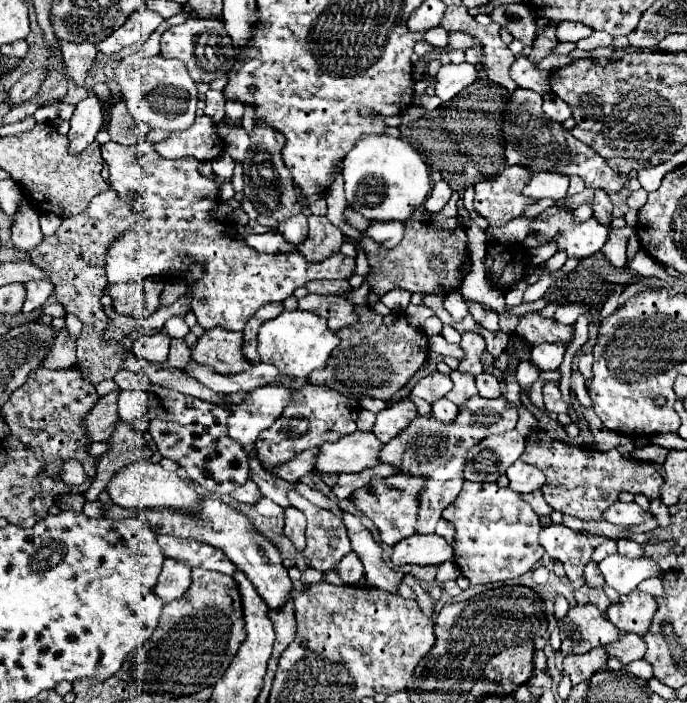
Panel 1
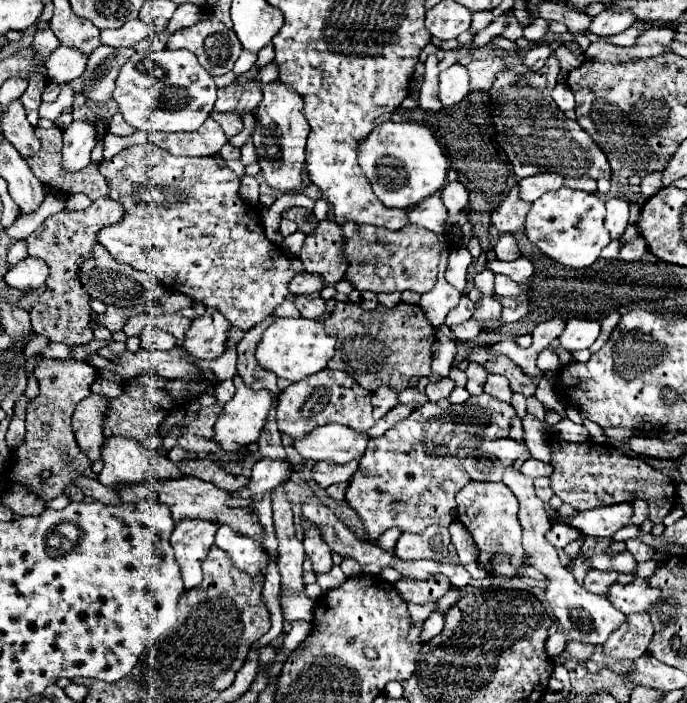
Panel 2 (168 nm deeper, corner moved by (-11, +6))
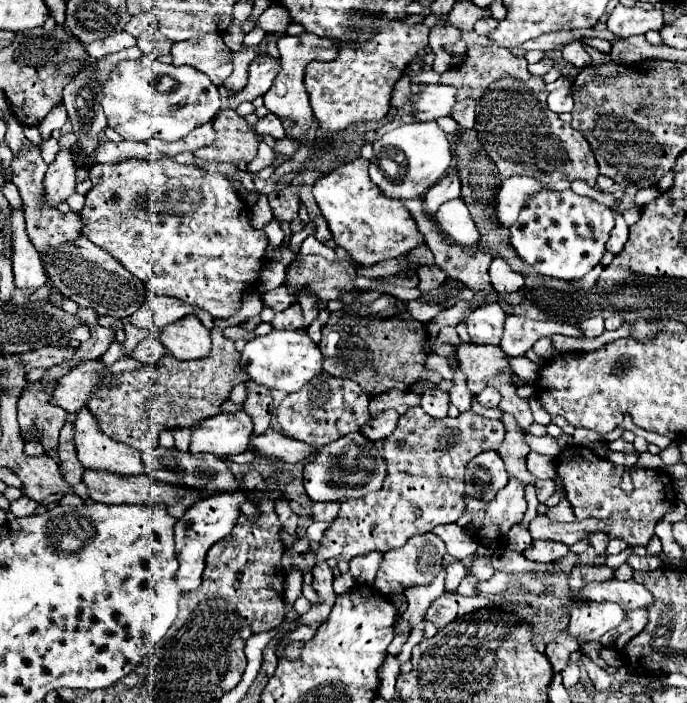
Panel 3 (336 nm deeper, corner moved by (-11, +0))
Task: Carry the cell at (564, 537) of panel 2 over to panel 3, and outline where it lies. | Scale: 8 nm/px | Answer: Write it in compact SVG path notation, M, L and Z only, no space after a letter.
M534 540L528 544L528 548L522 552L532 562L556 562L568 552L568 546L560 542L548 542L548 540Z

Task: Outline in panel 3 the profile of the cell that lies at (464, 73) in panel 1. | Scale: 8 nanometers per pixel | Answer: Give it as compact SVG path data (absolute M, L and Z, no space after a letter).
M430 84L420 90L420 98L412 102L412 116L416 120L436 120L440 116L448 116L450 108L456 104L456 90L452 86Z

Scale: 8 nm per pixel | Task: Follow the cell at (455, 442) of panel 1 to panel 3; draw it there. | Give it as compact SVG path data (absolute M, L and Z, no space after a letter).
M420 406L408 408L396 430L376 442L376 448L388 464L384 488L368 494L368 498L348 500L338 512L338 518L324 532L316 550L294 554L290 564L302 572L312 572L318 562L328 558L352 560L366 552L386 552L400 548L408 538L426 534L438 524L452 524L464 512L464 470L466 464L480 452L496 450L504 440L500 420L488 420L474 412L464 412L458 418L436 420Z

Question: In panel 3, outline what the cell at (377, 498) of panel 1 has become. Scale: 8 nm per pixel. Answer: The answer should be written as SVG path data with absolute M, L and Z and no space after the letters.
M380 552L360 554L360 556L350 560L350 574L354 576L354 580L358 584L372 586L374 578L376 578L376 572L378 572L378 566L380 566L380 560L382 560Z

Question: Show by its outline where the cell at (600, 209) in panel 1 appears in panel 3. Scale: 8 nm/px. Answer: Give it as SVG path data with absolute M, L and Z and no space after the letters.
M616 212L614 216L616 216L616 226L612 230L610 240L606 242L606 250L612 252L612 254L620 254L624 244L626 244L626 240L628 240L628 226L626 226L626 222L624 222L620 212Z

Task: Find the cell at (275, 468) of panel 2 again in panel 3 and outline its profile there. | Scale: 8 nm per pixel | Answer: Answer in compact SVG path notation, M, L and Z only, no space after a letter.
M244 492L218 494L218 496L202 500L202 502L196 502L196 506L188 508L188 512L184 512L184 518L178 520L178 524L176 524L176 558L180 562L180 568L176 572L176 582L184 592L196 590L200 586L206 550L230 534L230 530L234 528L234 524L240 516L238 506L244 500L248 500L248 496Z

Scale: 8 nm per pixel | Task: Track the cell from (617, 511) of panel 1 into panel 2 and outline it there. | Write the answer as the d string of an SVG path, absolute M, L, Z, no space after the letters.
M614 504L614 506L602 506L586 512L578 512L572 518L556 518L558 522L566 522L574 528L578 528L582 534L590 536L612 536L620 528L628 526L634 516L634 506L628 504Z

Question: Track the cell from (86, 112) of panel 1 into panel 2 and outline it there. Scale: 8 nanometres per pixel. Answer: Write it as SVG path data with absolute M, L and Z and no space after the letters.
M74 120L64 130L64 168L68 172L82 170L90 162L90 152L96 146L96 126L88 120Z

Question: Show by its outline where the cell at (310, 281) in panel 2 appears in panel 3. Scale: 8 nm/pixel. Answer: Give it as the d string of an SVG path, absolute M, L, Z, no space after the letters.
M284 284L280 288L276 288L276 290L270 290L270 292L262 294L264 308L272 308L276 312L286 310L288 306L292 306L292 302L296 302L296 298L294 298L294 294Z

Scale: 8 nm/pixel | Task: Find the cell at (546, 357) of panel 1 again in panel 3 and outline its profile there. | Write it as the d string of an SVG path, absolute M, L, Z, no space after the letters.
M594 316L594 318L584 320L580 326L582 326L582 332L584 332L586 338L596 338L596 336L600 336L604 332L604 318Z

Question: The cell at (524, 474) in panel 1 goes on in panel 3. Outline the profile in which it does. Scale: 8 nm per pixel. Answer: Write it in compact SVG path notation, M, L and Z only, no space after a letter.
M530 452L526 456L526 464L528 464L528 472L534 478L554 478L556 476L556 462L550 456Z

